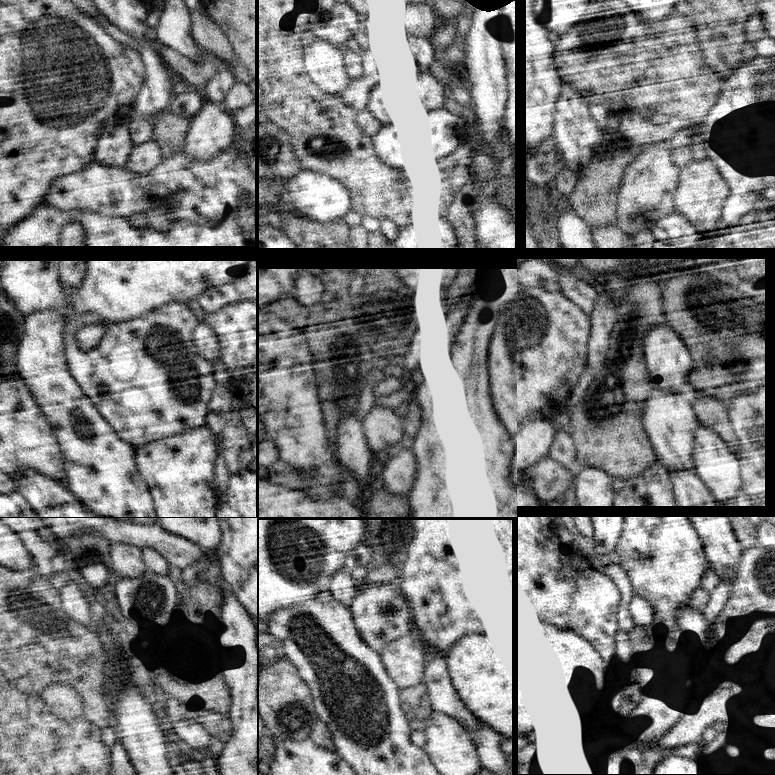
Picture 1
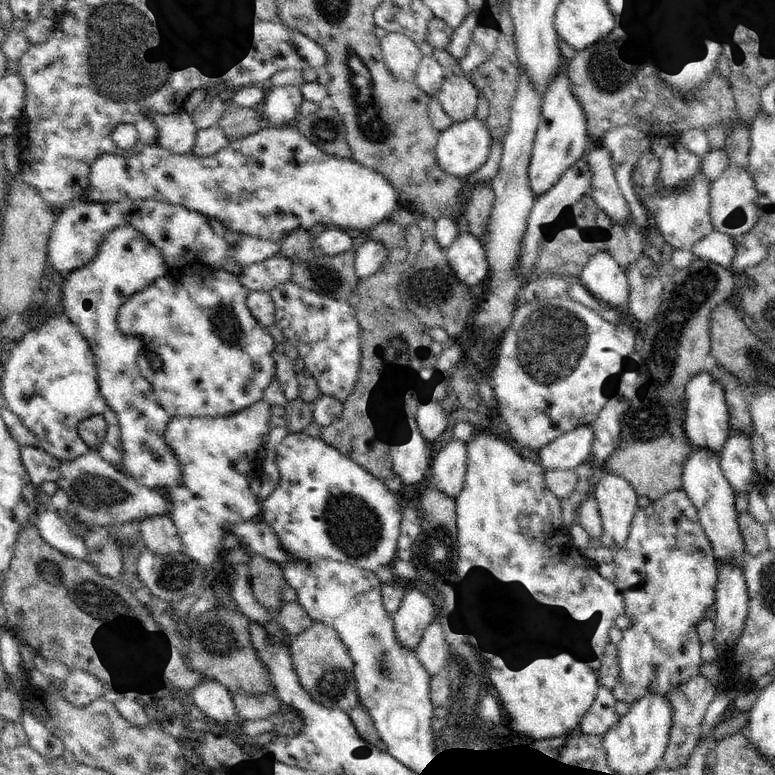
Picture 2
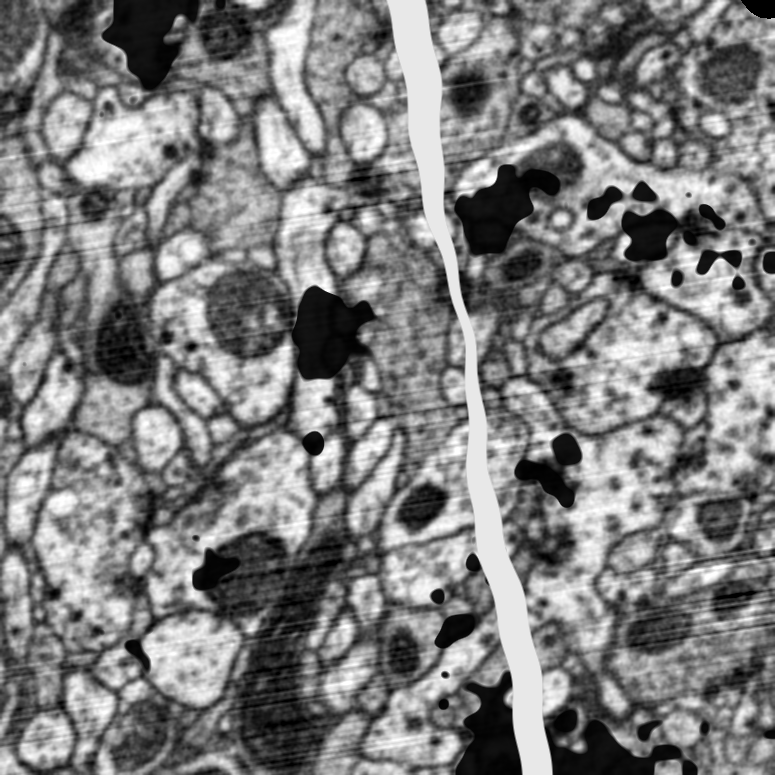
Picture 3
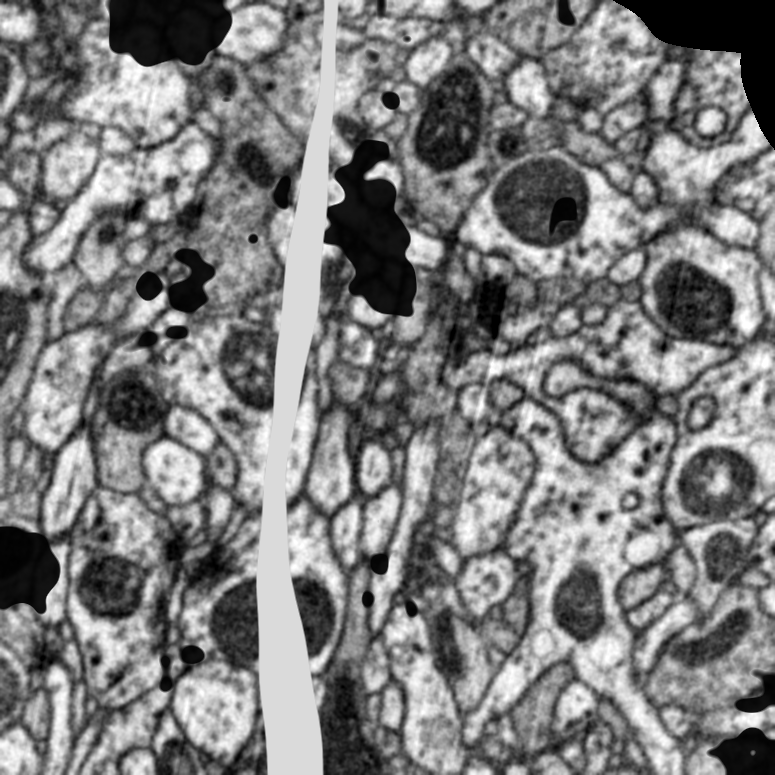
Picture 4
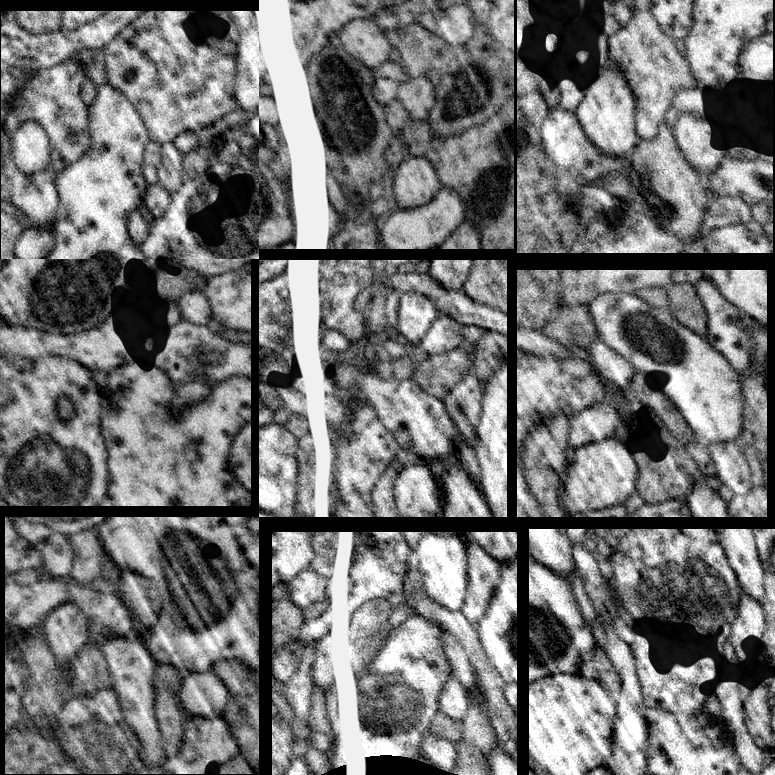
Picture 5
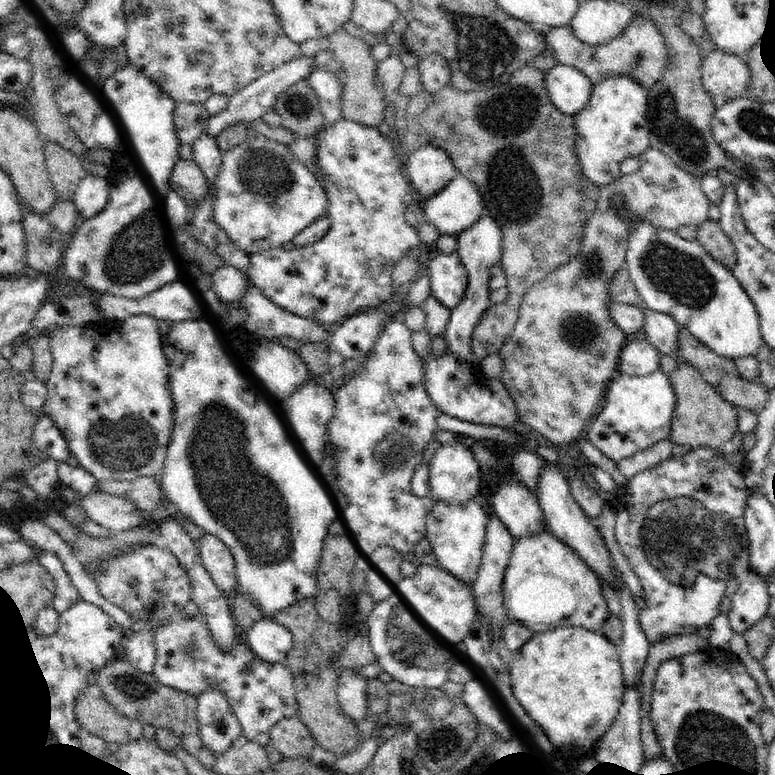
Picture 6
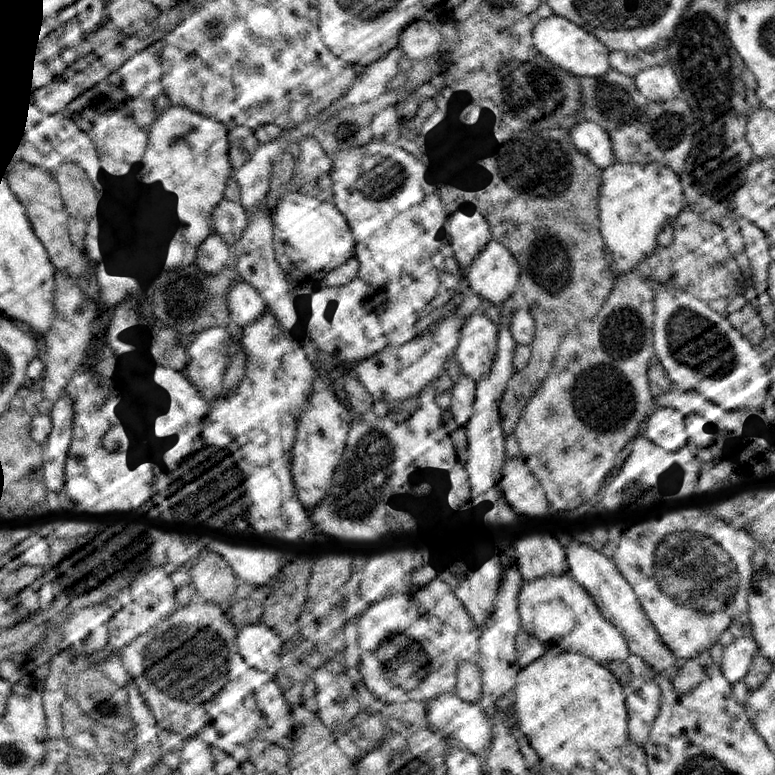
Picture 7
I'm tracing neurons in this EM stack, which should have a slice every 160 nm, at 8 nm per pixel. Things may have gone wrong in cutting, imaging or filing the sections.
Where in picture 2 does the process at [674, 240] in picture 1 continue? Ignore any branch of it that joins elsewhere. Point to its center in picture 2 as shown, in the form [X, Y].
[718, 247]

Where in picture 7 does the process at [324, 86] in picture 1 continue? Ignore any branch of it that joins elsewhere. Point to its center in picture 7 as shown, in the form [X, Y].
[421, 39]

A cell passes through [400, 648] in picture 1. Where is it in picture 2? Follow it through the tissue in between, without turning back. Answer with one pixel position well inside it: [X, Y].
[432, 652]

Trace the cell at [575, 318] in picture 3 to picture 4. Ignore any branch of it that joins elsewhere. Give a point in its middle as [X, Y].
[581, 542]

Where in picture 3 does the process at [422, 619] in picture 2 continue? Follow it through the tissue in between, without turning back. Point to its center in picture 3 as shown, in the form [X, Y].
[342, 635]

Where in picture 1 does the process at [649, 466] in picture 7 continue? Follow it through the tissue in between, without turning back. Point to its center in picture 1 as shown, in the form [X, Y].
[595, 493]

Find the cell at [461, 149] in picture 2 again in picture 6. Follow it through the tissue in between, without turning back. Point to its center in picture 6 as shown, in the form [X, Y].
[432, 170]

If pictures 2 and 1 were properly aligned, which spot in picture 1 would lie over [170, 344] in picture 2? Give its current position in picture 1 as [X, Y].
[118, 378]

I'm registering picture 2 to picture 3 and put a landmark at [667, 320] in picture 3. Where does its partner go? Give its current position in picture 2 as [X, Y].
[156, 310]

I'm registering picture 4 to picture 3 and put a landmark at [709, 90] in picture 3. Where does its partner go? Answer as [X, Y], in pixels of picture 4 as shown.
[696, 106]

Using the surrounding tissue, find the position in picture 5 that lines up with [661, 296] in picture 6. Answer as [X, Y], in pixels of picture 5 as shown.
[635, 354]

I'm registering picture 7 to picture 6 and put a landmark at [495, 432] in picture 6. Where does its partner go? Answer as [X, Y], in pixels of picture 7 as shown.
[511, 505]

